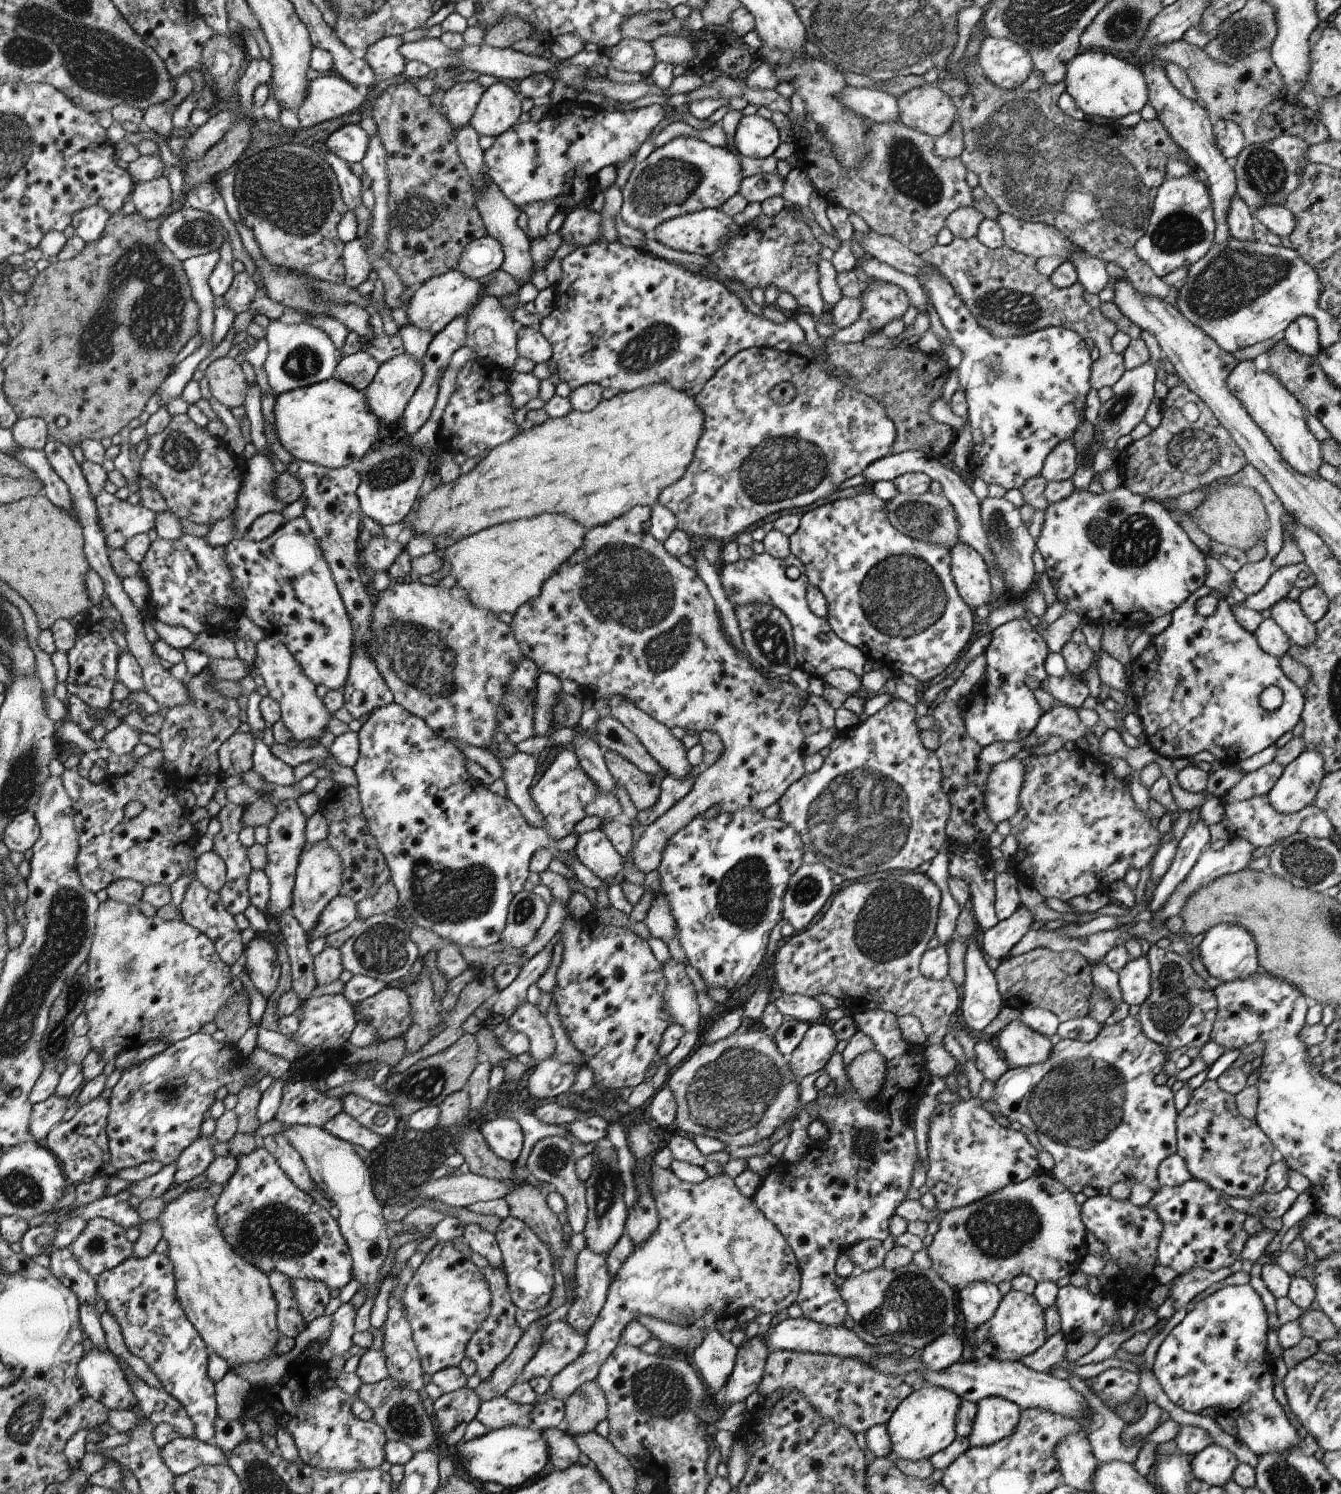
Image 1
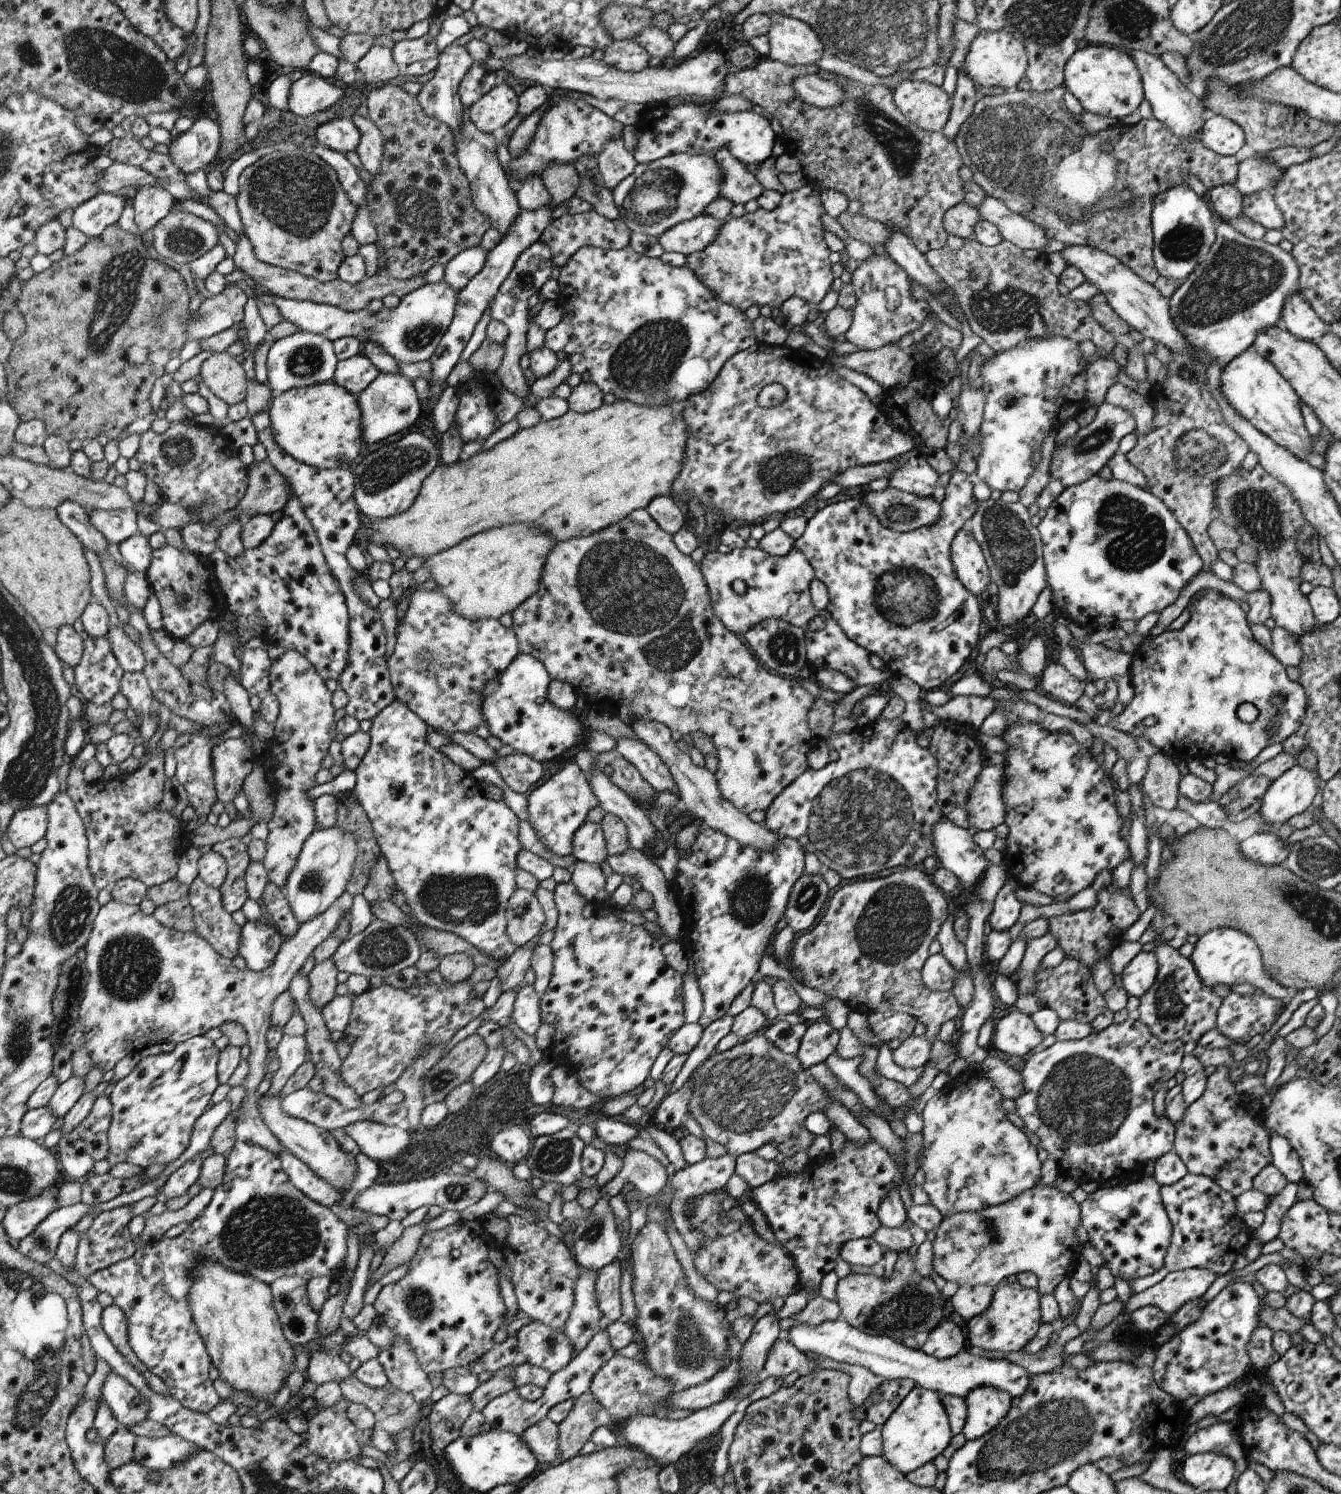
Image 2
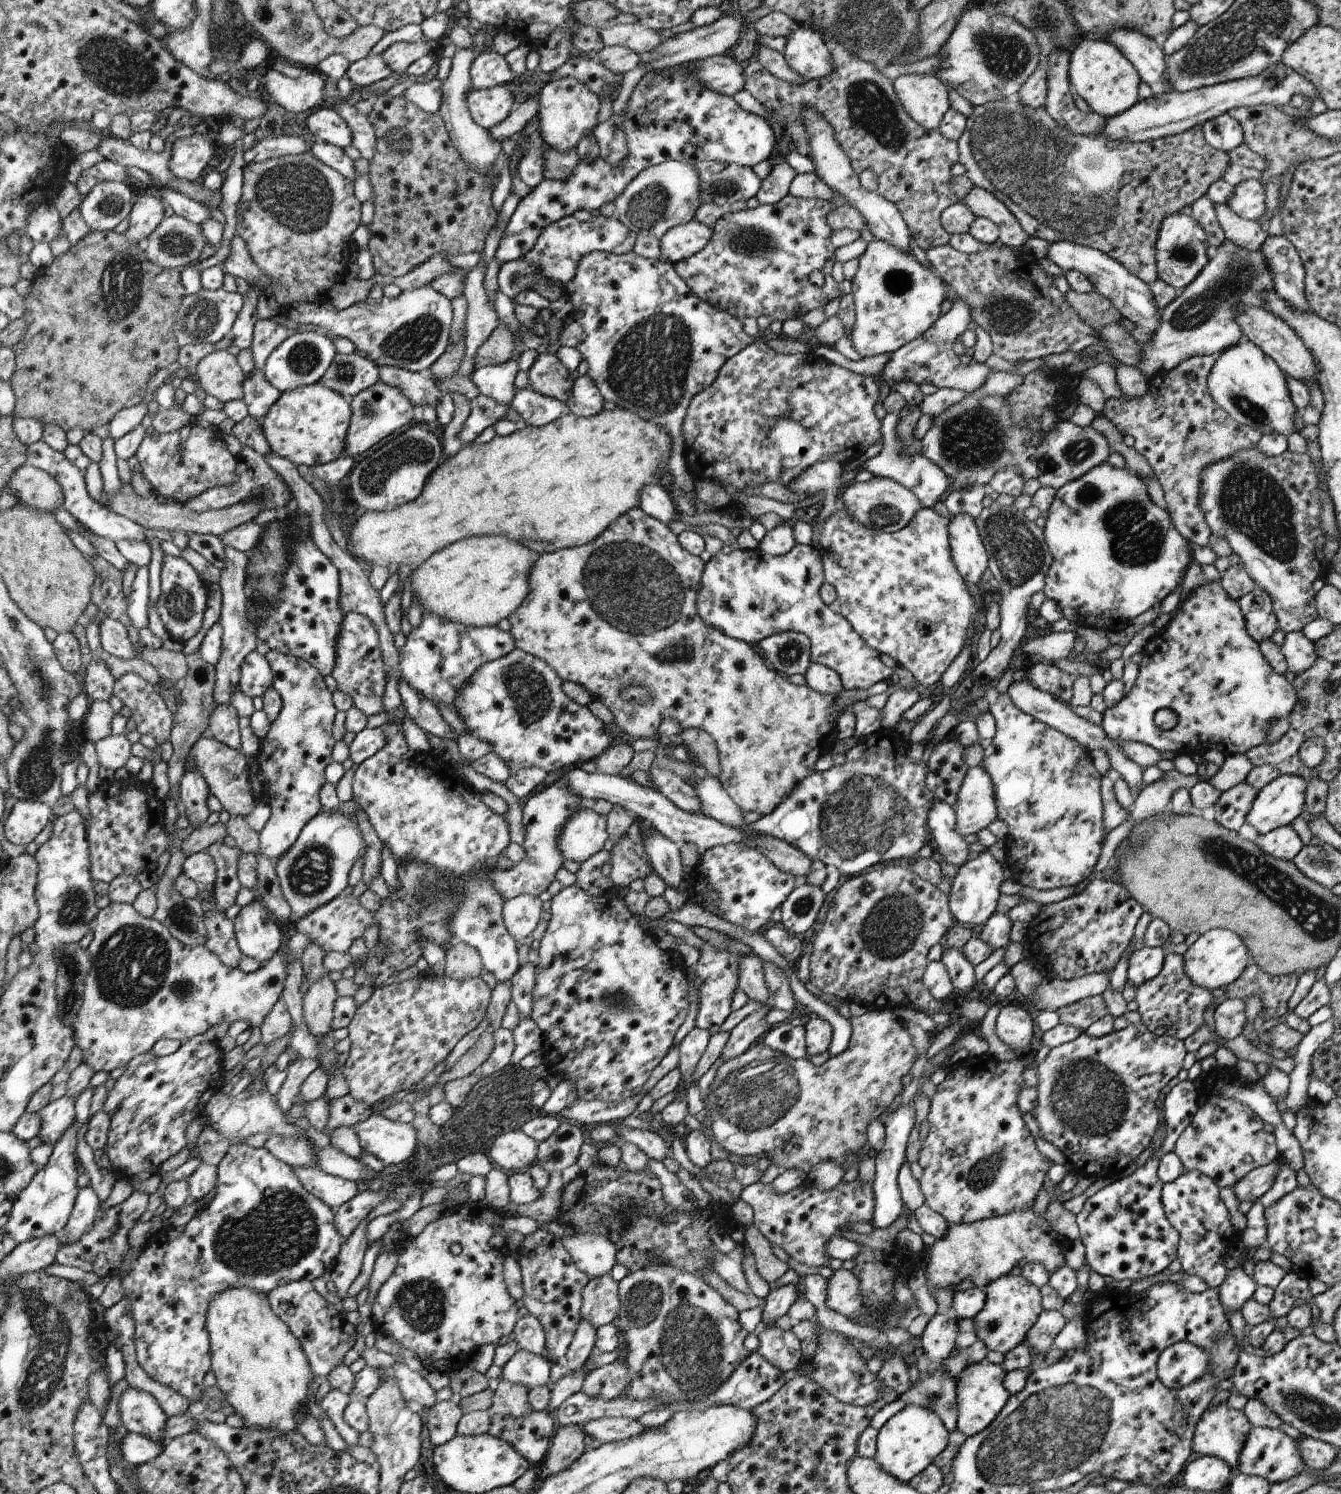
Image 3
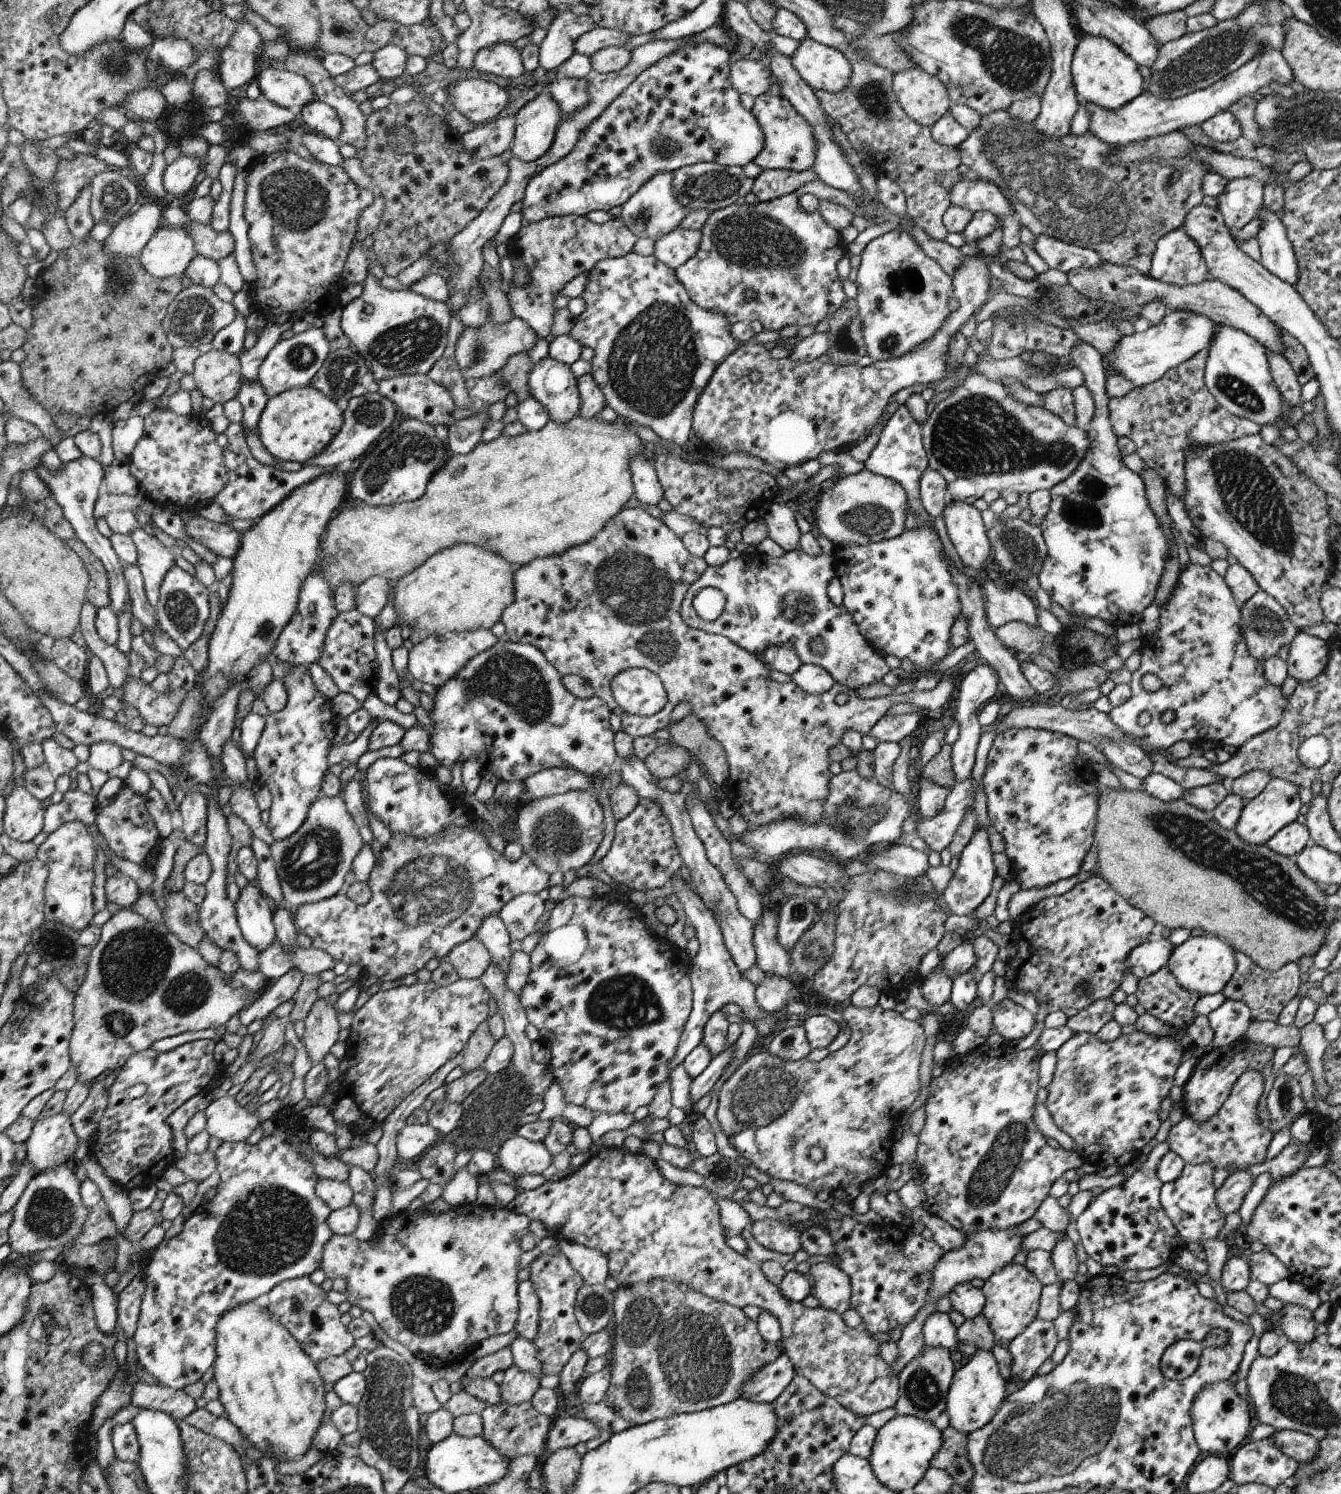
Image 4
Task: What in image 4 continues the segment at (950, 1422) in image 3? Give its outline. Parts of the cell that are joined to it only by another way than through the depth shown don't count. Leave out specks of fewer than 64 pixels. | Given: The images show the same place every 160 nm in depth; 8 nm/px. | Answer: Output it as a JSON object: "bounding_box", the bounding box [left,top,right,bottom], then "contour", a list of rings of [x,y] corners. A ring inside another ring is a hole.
{"bounding_box":[895,1347,954,1432],"contour":[[[929,1347],[923,1349],[898,1374],[899,1397],[895,1404],[898,1415],[913,1416],[931,1422],[940,1432],[950,1426],[946,1410],[946,1399],[954,1370],[951,1351],[948,1347]]]}

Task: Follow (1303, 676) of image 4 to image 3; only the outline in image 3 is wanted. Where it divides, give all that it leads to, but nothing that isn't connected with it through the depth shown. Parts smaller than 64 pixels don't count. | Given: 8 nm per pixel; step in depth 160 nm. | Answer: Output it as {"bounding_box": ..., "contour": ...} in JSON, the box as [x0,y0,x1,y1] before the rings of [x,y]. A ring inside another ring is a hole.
{"bounding_box":[1281,631,1316,675],"contour":[[[1302,631],[1290,632],[1284,638],[1284,644],[1281,647],[1282,655],[1287,663],[1287,671],[1298,675],[1316,663],[1316,648],[1314,643]]]}

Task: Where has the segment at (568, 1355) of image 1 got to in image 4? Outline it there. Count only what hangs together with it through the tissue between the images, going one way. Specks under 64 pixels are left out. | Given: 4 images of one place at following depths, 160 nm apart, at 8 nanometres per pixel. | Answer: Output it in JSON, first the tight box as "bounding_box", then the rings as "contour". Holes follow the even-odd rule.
{"bounding_box":[516,1279,540,1342],"contour":[[[529,1279],[521,1281],[519,1286],[520,1314],[519,1324],[516,1325],[518,1336],[527,1338],[533,1342],[540,1324],[540,1303],[535,1286]]]}

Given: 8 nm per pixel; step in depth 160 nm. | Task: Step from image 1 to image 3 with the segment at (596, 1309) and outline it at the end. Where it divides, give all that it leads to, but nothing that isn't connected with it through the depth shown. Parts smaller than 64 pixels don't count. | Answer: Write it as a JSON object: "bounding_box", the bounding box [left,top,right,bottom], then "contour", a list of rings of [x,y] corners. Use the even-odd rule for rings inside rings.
{"bounding_box":[563,1319,598,1371],"contour":[[[581,1319],[572,1343],[568,1346],[563,1364],[572,1371],[580,1370],[582,1366],[585,1366],[589,1356],[595,1352],[597,1341],[598,1328],[594,1323]]]}

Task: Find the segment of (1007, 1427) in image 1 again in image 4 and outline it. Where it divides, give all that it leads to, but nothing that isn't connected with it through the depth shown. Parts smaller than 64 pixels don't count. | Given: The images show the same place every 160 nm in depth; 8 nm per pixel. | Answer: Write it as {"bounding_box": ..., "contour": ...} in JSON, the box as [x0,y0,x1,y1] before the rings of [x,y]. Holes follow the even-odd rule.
{"bounding_box":[946,1349,1008,1434],"contour":[[[977,1349],[967,1364],[953,1374],[946,1399],[946,1410],[950,1426],[960,1432],[970,1434],[988,1424],[1003,1400],[1008,1396],[1007,1382],[1000,1376],[996,1357],[992,1351]]]}

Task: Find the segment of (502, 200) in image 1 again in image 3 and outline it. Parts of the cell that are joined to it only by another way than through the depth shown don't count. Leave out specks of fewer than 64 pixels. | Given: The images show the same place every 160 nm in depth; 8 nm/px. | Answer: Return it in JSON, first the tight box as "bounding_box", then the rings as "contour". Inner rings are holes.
{"bounding_box":[439,25,502,174],"contour":[[[490,25],[475,26],[473,28],[472,46],[468,48],[457,49],[452,58],[452,68],[448,78],[443,81],[442,106],[440,106],[439,115],[442,116],[447,130],[450,132],[451,143],[455,145],[456,150],[463,156],[464,162],[468,163],[474,170],[480,174],[492,172],[492,168],[497,166],[498,159],[502,152],[502,144],[490,136],[490,132],[480,127],[470,115],[470,108],[466,104],[466,96],[472,89],[470,86],[470,68],[472,62],[480,53],[486,50],[486,46],[493,42],[494,34],[500,30],[492,28]]]}

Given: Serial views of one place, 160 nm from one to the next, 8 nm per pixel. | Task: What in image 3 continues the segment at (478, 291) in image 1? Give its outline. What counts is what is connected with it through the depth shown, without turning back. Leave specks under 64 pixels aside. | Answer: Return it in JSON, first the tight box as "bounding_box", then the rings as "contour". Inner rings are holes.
{"bounding_box":[285,285,454,372],"contour":[[[432,285],[422,286],[418,289],[402,291],[398,298],[384,296],[382,300],[375,301],[371,298],[354,304],[345,310],[337,310],[330,302],[315,301],[302,302],[285,310],[288,319],[302,324],[317,326],[319,331],[330,339],[333,337],[347,338],[356,345],[356,350],[366,352],[378,367],[394,366],[411,372],[427,372],[448,350],[451,340],[451,326],[454,318],[454,304],[446,295],[440,294]]]}

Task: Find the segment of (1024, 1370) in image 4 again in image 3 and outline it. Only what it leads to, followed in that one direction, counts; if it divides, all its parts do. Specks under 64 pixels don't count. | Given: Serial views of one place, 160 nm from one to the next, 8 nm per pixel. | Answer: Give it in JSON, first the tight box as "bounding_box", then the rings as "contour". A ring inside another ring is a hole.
{"bounding_box":[1026,1310,1066,1354],"contour":[[[1043,1310],[1033,1328],[1026,1334],[1026,1344],[1030,1346],[1032,1354],[1048,1353],[1058,1332],[1066,1325],[1061,1310]]]}

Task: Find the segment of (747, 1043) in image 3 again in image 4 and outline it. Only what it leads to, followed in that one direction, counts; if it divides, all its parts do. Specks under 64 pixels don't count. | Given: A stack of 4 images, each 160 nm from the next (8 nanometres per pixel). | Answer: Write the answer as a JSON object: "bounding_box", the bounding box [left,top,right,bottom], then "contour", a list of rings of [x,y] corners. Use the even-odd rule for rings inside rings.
{"bounding_box":[690,1044,735,1108],"contour":[[[735,1044],[732,1047],[728,1046],[722,1054],[714,1057],[696,1078],[693,1078],[690,1085],[692,1108],[700,1098],[704,1098],[712,1090],[714,1084],[718,1082],[718,1078],[724,1074],[726,1065],[735,1056],[735,1050]]]}

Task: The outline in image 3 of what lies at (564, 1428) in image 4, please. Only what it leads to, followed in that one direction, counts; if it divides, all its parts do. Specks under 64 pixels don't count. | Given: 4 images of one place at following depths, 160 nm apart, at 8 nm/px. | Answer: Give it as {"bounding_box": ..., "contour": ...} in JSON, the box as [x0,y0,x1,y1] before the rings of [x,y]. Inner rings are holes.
{"bounding_box":[580,1418,654,1443],"contour":[[[602,1418],[580,1425],[586,1435],[604,1443],[628,1440],[646,1430],[654,1430],[654,1426],[644,1426],[632,1418]]]}

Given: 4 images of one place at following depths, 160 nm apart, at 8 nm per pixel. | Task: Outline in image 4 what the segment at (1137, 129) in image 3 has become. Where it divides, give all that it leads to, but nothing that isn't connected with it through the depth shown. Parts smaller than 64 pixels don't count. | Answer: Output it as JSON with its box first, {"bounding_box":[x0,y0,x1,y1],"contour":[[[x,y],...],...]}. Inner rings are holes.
{"bounding_box":[1081,47,1296,146],"contour":[[[1268,47],[1256,53],[1246,64],[1227,74],[1208,88],[1197,90],[1187,95],[1165,99],[1146,91],[1117,109],[1105,109],[1094,103],[1081,101],[1089,112],[1090,131],[1096,138],[1110,146],[1126,145],[1132,141],[1143,141],[1172,131],[1184,130],[1192,125],[1200,125],[1217,112],[1230,108],[1238,99],[1250,97],[1256,92],[1277,89],[1279,94],[1288,91],[1296,84],[1293,70],[1278,49]]]}

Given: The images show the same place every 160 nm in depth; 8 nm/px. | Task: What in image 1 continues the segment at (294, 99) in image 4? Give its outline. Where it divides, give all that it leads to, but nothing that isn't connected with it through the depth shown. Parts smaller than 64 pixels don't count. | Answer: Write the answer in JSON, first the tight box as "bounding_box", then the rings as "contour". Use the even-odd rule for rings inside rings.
{"bounding_box":[296,76,362,129],"contour":[[[320,76],[310,82],[307,100],[296,113],[300,127],[309,129],[326,120],[358,113],[362,102],[362,94],[341,76]]]}

